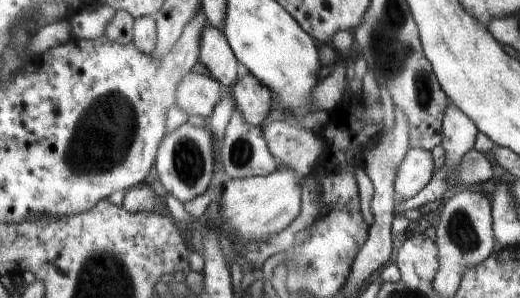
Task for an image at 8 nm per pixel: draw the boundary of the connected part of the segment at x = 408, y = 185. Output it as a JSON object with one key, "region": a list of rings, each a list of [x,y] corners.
{"region":[[[409,148],[396,173],[394,193],[397,199],[394,203],[415,197],[431,181],[435,171],[432,152]]]}

